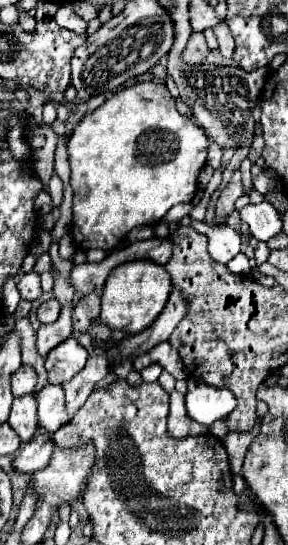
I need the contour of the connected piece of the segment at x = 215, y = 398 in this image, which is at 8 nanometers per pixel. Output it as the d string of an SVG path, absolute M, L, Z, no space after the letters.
M188 382L186 412L190 420L210 426L214 420L222 420L236 408L236 398L226 388L212 388L204 382Z

